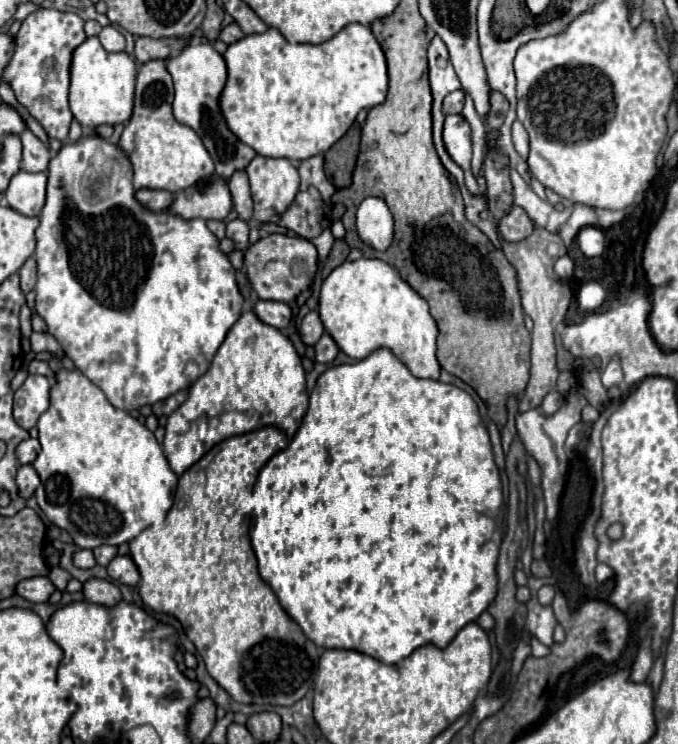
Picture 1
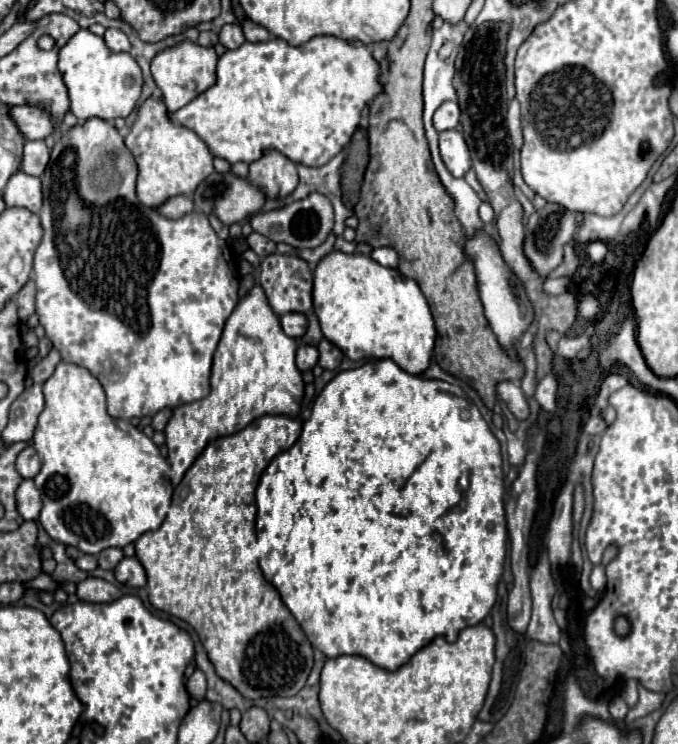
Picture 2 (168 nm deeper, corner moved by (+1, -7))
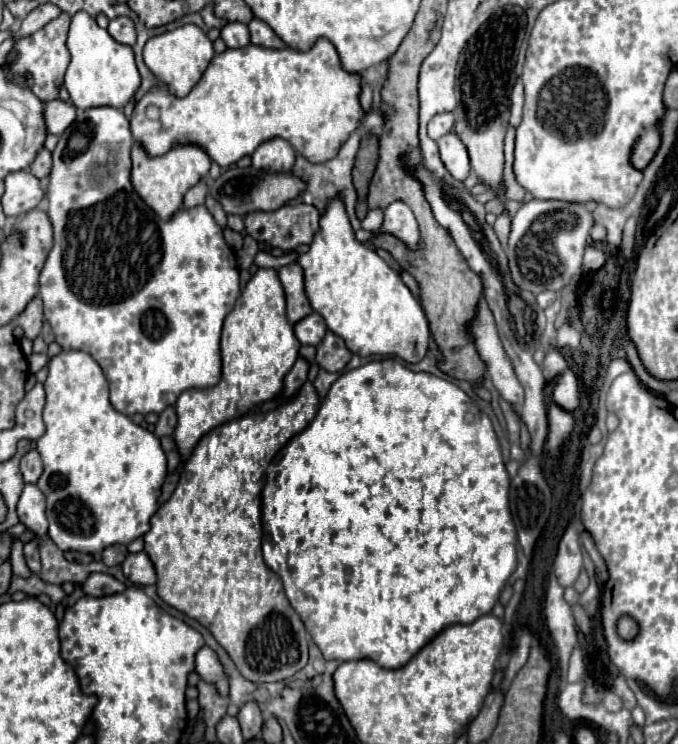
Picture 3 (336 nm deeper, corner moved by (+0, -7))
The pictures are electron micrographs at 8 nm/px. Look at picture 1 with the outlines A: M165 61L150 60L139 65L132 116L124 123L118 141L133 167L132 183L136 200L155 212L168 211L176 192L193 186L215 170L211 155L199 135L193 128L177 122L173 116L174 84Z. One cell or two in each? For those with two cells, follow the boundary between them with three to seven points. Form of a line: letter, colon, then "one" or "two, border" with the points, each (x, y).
A: two, border (136, 191), (141, 188), (167, 189), (173, 195)

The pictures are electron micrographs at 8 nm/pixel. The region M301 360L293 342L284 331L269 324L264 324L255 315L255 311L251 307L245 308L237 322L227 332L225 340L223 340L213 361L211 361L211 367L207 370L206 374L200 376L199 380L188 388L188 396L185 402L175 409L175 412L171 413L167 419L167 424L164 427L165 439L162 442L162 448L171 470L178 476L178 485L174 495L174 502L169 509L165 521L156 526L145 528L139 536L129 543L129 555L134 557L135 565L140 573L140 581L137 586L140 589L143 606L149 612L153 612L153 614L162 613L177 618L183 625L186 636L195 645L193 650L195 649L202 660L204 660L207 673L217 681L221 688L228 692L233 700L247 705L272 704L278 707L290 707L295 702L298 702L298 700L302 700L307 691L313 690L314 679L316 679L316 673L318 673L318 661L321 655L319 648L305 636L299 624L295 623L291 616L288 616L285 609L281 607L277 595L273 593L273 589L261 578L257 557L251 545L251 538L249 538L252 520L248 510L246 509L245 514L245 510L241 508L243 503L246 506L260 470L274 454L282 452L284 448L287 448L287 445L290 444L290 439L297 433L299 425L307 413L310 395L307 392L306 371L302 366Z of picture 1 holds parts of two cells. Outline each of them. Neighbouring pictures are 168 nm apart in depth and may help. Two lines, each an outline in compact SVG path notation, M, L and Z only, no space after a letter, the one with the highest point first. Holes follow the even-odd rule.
M251 307L245 308L237 322L231 326L219 346L211 367L188 388L185 402L169 415L165 425L162 448L171 470L181 477L195 462L201 460L221 440L257 430L263 426L277 426L287 436L294 437L307 413L310 395L307 392L306 371L302 359L289 336L284 331L264 324Z
M270 425L221 440L221 442L215 444L201 460L195 462L195 464L188 468L181 477L178 477L174 502L169 509L165 521L156 526L145 528L139 536L129 543L129 555L134 557L135 565L140 573L140 581L137 586L140 589L140 597L143 606L145 606L149 612L153 612L153 614L162 613L177 618L183 625L187 634L186 636L189 637L189 640L195 645L193 650L195 649L202 660L204 660L207 673L217 681L217 684L219 684L221 688L228 692L233 700L241 704L272 704L278 707L290 707L292 704L295 704L295 702L298 702L298 700L302 700L303 696L307 694L307 691L313 690L314 679L316 679L316 673L318 673L318 661L321 652L314 642L305 636L299 624L295 623L295 620L293 620L291 616L288 616L285 609L281 607L277 595L273 593L273 589L263 580L263 578L261 578L257 557L251 545L251 538L249 538L252 520L248 510L246 509L245 514L245 510L241 508L243 503L244 506L246 506L248 498L250 498L252 493L251 490L253 490L253 486L260 474L260 470L274 454L282 452L284 448L287 448L287 445L290 444L290 439L291 437L287 436L284 430L279 429L277 426Z

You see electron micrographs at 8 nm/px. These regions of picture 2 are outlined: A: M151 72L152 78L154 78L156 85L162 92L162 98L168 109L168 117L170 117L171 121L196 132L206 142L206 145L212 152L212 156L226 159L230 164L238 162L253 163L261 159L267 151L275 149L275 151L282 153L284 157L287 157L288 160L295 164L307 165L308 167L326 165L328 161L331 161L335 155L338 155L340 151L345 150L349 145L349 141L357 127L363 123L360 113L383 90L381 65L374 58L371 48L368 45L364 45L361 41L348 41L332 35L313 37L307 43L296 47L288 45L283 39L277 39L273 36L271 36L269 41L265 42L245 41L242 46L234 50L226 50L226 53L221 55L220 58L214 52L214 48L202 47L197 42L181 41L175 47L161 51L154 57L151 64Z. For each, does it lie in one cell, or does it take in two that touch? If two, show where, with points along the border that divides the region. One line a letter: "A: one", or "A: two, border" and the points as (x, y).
A: two, border (218, 58), (215, 68), (215, 82), (185, 105), (173, 112), (168, 112)

